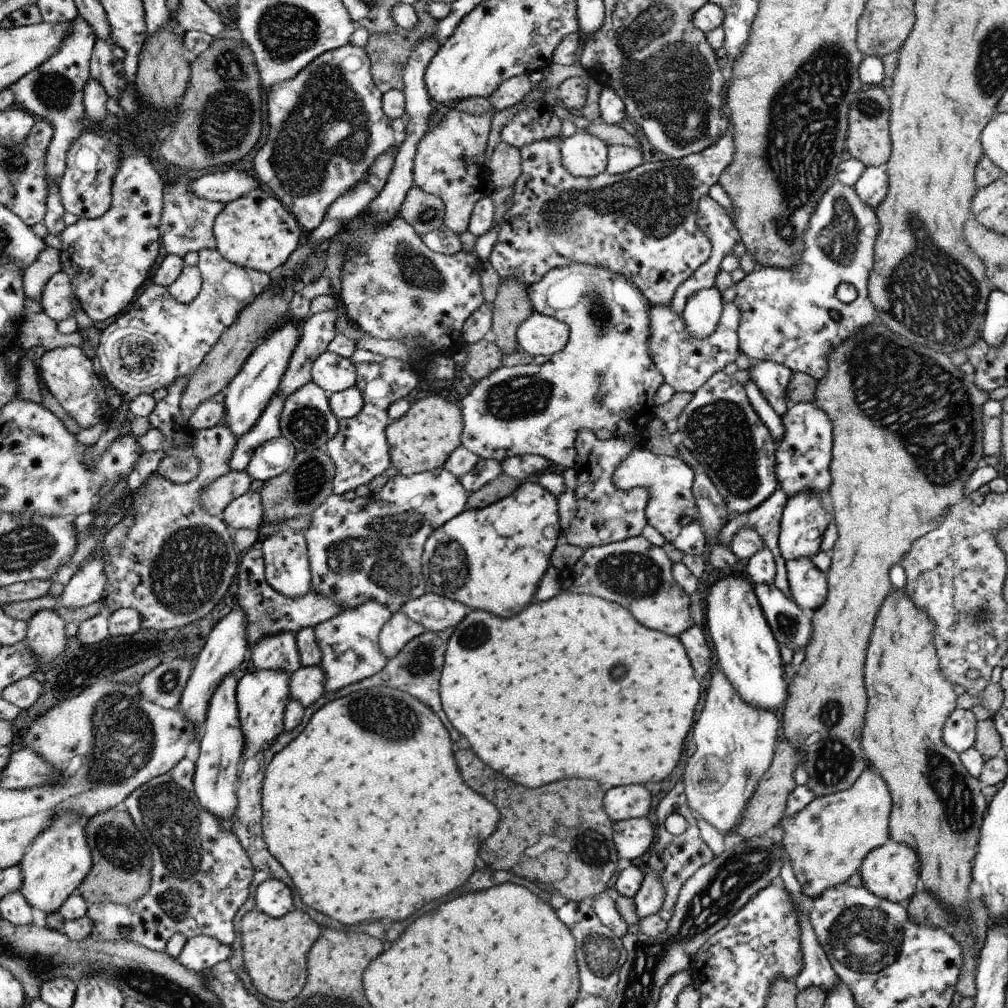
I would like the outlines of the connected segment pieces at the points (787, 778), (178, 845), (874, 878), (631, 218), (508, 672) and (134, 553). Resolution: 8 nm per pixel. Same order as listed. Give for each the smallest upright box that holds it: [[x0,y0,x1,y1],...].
[[732,738,800,839],[87,757,255,952],[859,840,920,903],[486,134,735,307],[439,588,702,789],[99,421,239,631]]

